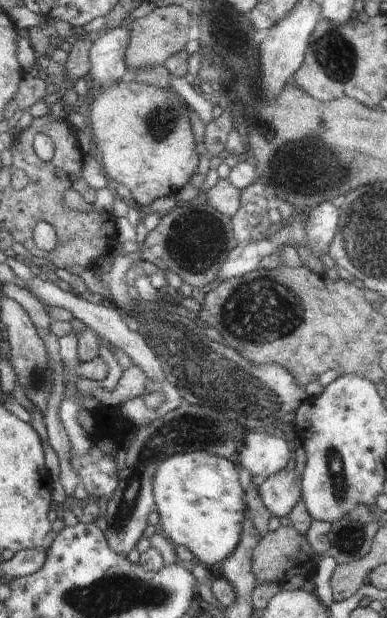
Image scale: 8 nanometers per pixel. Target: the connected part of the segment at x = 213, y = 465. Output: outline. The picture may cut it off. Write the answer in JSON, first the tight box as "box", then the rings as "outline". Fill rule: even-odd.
{"box":[152,450,248,568],"outline":[[[202,450],[174,454],[158,466],[152,480],[156,500],[155,510],[160,515],[159,531],[175,546],[185,546],[194,557],[208,568],[226,560],[240,544],[244,517],[248,515],[245,488],[241,486],[240,469],[235,460],[224,459]]]}

